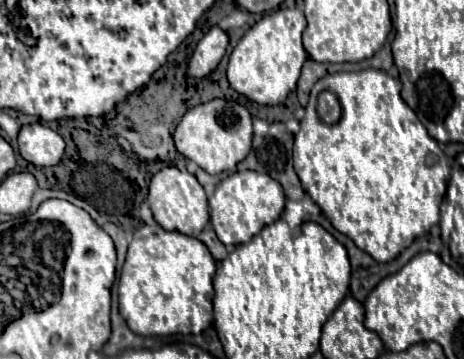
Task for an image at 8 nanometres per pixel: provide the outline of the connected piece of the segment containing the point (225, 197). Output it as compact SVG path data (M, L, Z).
M254 170L234 172L226 176L210 198L210 222L222 244L242 244L256 236L264 226L276 222L284 210L284 190L268 174Z

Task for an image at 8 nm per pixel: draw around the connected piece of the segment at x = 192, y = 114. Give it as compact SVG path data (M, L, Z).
M222 98L210 100L184 114L180 124L176 126L174 142L176 142L176 150L184 158L194 160L208 174L220 174L220 172L232 170L236 168L238 162L242 162L248 156L252 148L250 112L236 102L228 102Z

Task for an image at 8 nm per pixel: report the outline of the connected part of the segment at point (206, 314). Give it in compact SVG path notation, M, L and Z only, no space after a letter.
M146 224L134 232L134 240L128 246L128 256L118 280L118 306L128 328L140 336L168 336L168 334L200 334L212 324L212 278L216 272L216 260L208 254L208 248L186 234L166 232L158 224Z

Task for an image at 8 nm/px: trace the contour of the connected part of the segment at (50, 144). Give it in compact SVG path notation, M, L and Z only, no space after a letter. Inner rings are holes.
M32 122L20 128L18 150L34 166L56 166L64 154L64 140L48 126Z

